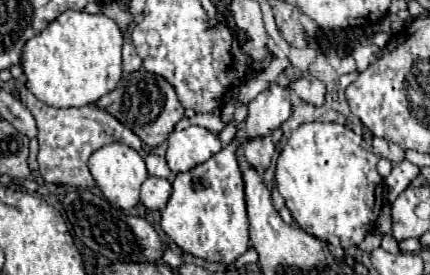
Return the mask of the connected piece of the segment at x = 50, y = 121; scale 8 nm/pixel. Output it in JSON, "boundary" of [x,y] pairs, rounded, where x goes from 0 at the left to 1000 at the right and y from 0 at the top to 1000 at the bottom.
{"boundary":[[[58,316],[49,324],[49,375],[58,375],[58,389],[67,389],[67,404],[77,411],[77,425],[86,440],[86,469],[91,469],[86,593],[91,593],[91,629],[109,673],[216,687],[221,658],[202,615],[202,578],[216,549],[226,549],[240,527],[267,520],[267,513],[300,527],[314,549],[328,549],[328,535],[333,535],[328,505],[309,476],[300,476],[295,462],[272,447],[272,433],[263,433],[253,411],[226,396],[221,382],[202,382],[202,389],[184,389],[184,396],[179,389],[165,389],[165,396],[114,389],[109,375],[91,367],[77,338],[67,338]]]}

